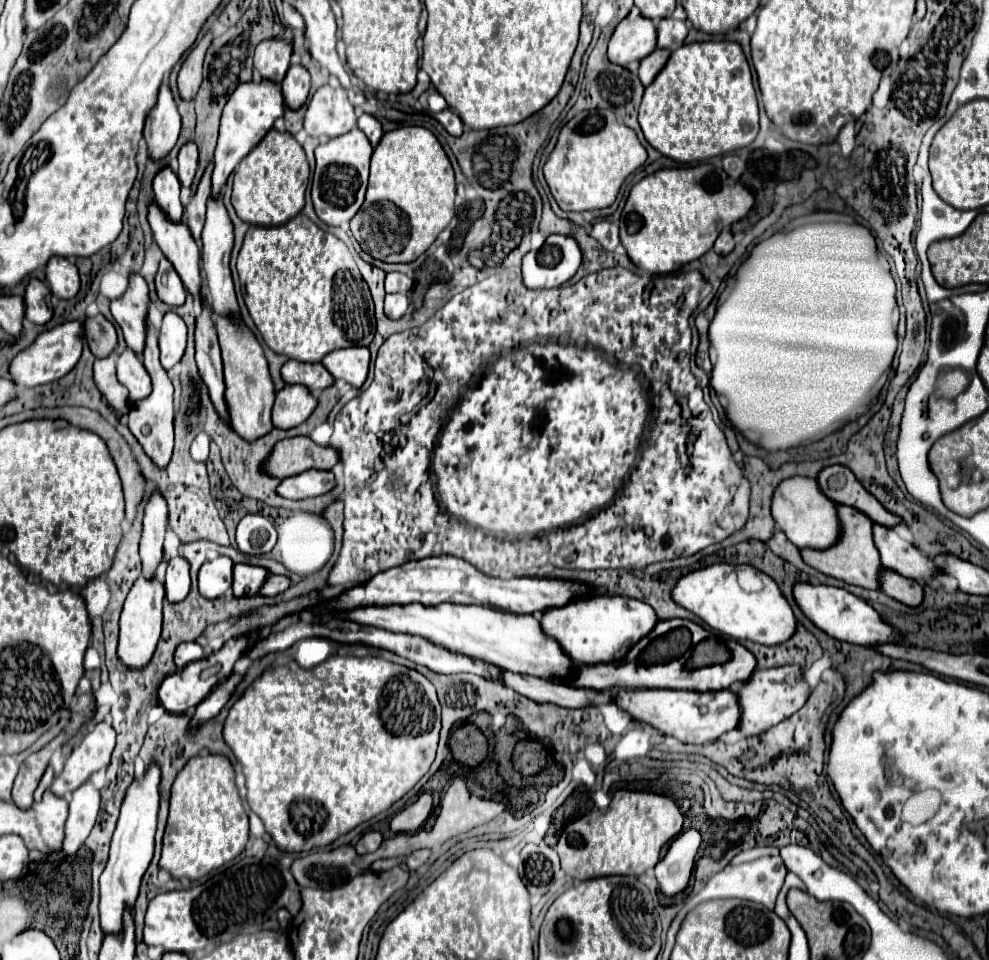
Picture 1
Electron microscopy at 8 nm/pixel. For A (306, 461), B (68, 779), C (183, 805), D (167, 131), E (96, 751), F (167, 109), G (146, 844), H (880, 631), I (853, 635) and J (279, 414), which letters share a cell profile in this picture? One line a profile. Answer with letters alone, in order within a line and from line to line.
A
B E
C
D F
G
H I
J

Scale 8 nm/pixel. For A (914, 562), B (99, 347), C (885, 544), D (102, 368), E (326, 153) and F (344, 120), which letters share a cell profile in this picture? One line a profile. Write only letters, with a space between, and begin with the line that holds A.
A C
B
D
E
F

